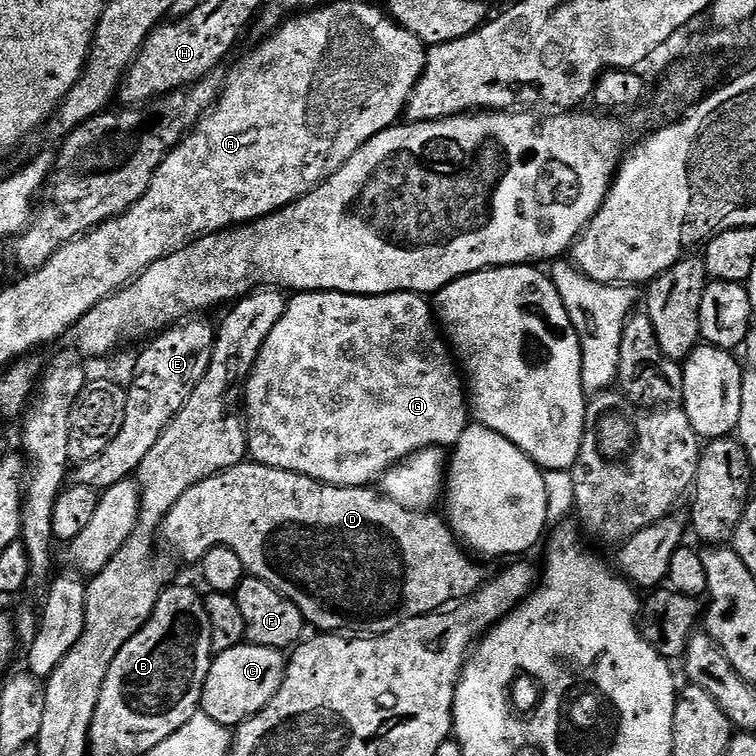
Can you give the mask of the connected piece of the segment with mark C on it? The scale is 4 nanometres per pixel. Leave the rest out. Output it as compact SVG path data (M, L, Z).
M245 642L230 650L215 653L210 666L210 674L206 674L206 686L202 690L200 699L200 711L214 718L214 722L226 725L229 730L235 729L243 720L249 720L251 716L263 710L270 702L270 698L278 694L287 669L288 656L279 648L267 648Z

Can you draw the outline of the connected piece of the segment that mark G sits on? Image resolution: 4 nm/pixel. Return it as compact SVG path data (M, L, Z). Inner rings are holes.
M297 292L288 300L288 309L284 312L282 318L278 322L278 326L274 326L274 330L270 332L270 338L266 340L262 346L262 350L256 359L256 365L251 374L248 375L246 385L246 393L248 392L248 412L246 411L246 427L248 429L248 456L253 461L262 466L270 466L278 470L290 470L297 472L303 476L310 477L311 480L318 480L321 484L334 484L337 488L363 488L372 486L395 466L427 448L443 448L451 449L462 438L462 434L468 428L470 423L470 396L466 391L466 380L462 375L461 369L458 367L457 361L454 359L453 353L450 351L450 345L442 335L442 329L437 321L436 314L431 303L428 304L423 295L415 292L387 292L384 296L355 296L349 292Z

